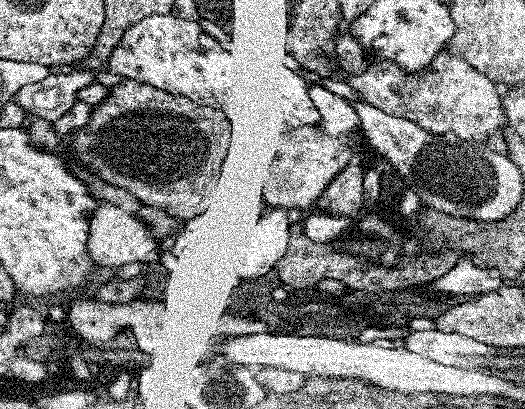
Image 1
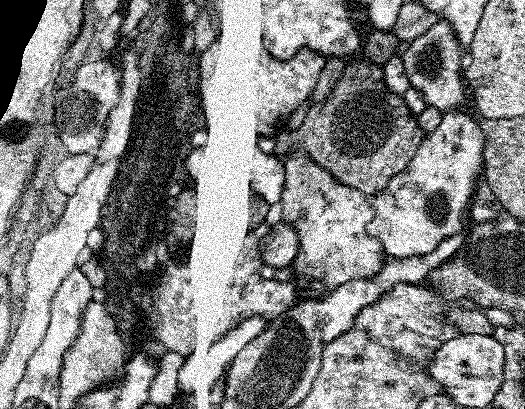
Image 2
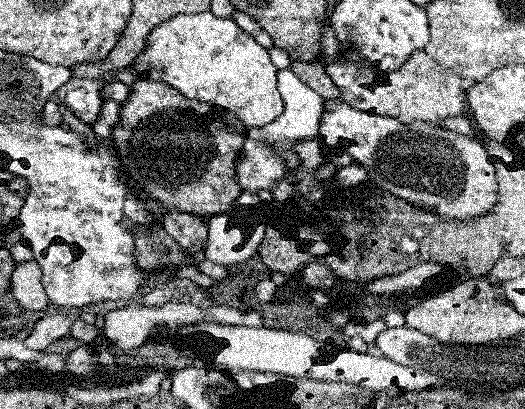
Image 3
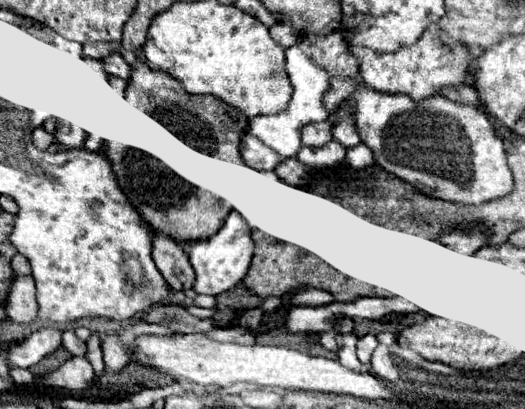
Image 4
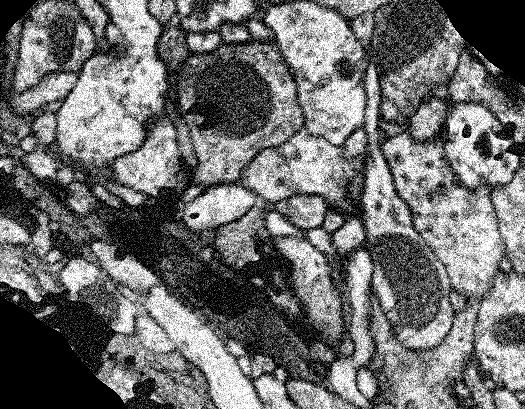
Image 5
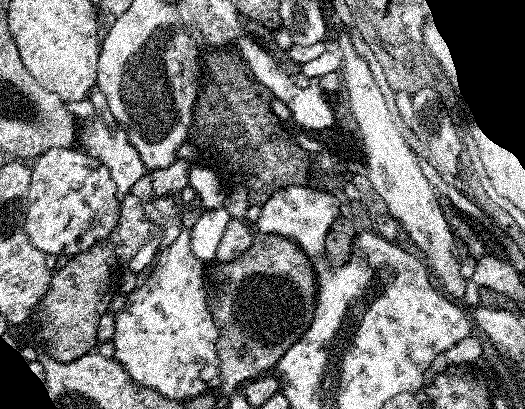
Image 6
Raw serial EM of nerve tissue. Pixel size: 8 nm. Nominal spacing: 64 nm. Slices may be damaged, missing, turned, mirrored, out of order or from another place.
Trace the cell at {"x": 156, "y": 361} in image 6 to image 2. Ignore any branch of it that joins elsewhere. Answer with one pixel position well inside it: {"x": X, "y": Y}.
{"x": 442, "y": 172}

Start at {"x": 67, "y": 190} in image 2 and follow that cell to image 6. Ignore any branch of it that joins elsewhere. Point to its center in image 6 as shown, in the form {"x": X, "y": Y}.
{"x": 404, "y": 103}

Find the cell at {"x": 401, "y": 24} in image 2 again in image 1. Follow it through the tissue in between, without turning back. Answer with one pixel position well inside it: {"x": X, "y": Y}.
{"x": 11, "y": 117}

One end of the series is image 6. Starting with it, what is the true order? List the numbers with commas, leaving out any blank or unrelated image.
6, 4, 3, 1, 5, 2

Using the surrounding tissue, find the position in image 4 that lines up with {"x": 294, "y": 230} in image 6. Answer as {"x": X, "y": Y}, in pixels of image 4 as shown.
{"x": 212, "y": 242}

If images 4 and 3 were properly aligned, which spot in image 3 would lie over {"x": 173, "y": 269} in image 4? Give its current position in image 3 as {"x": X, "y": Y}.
{"x": 188, "y": 238}

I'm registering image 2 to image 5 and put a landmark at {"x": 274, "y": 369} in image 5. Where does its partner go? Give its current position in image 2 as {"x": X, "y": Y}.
{"x": 99, "y": 288}

